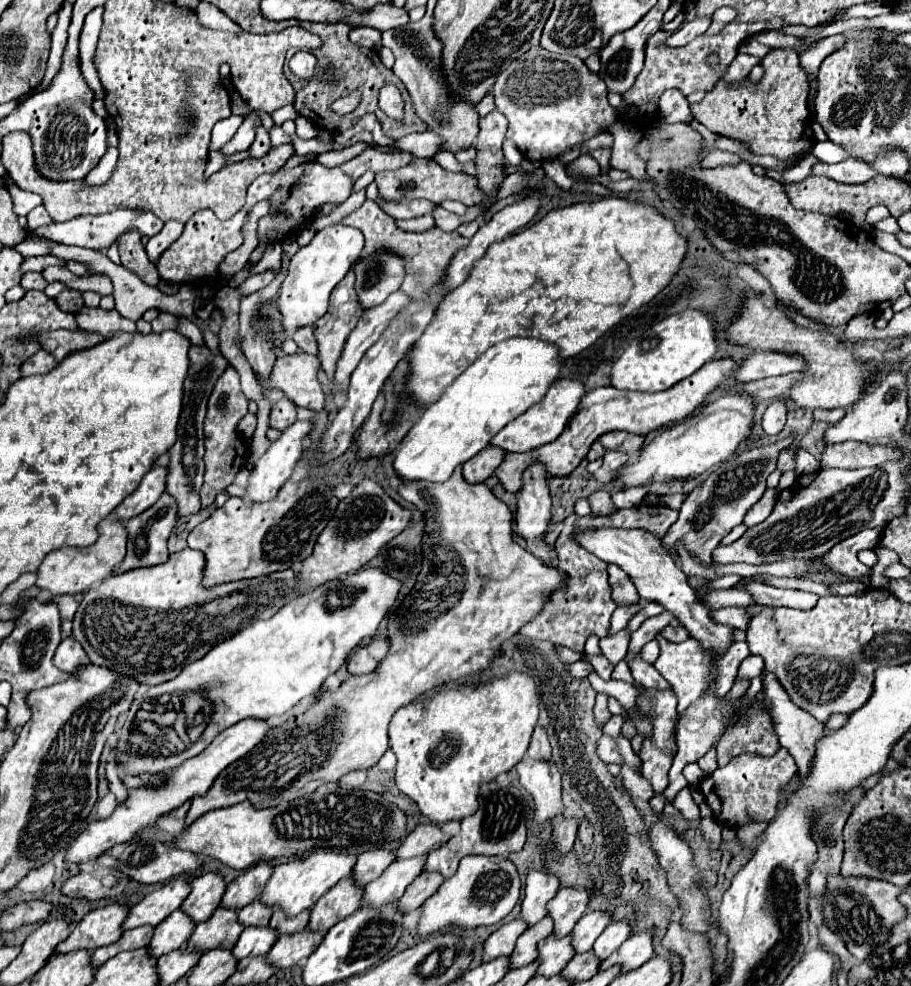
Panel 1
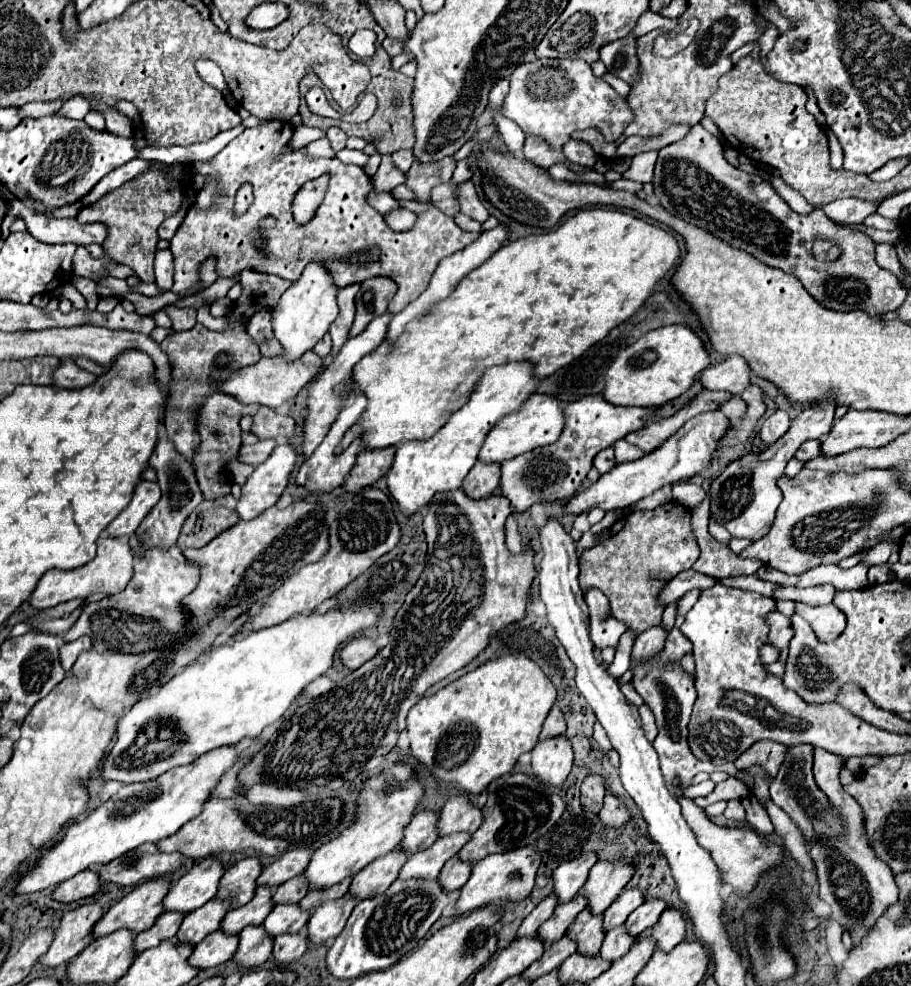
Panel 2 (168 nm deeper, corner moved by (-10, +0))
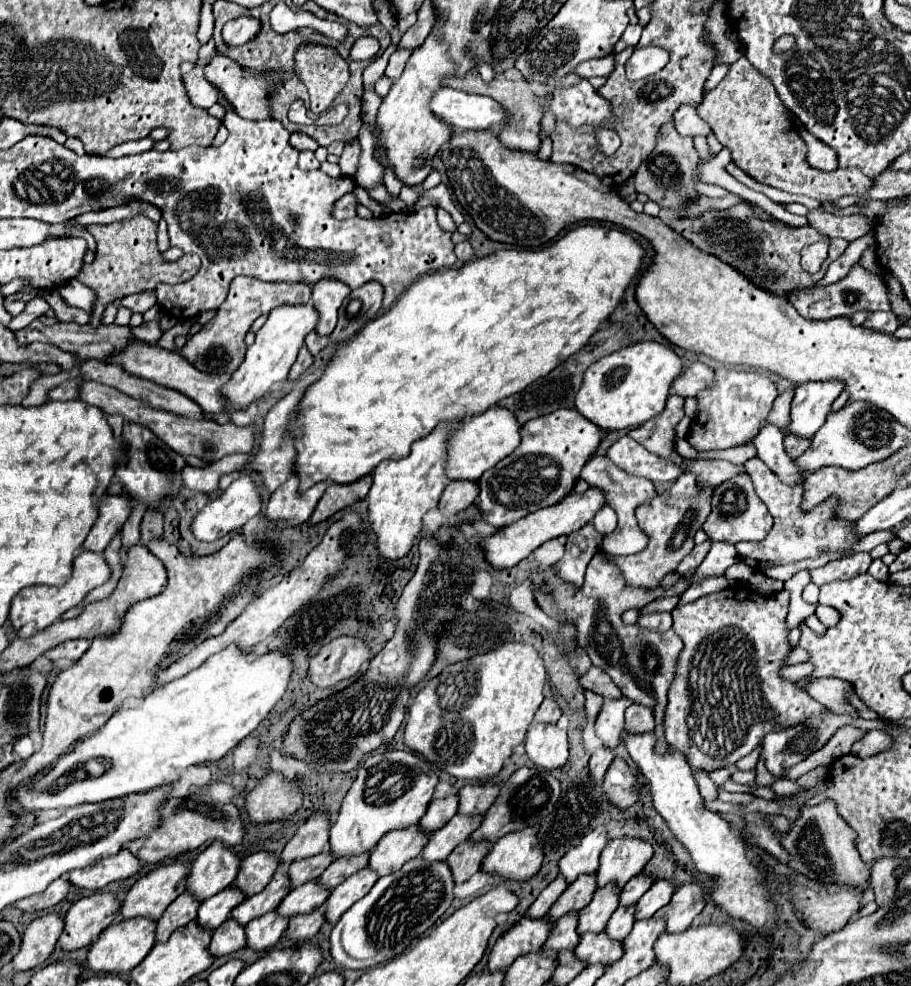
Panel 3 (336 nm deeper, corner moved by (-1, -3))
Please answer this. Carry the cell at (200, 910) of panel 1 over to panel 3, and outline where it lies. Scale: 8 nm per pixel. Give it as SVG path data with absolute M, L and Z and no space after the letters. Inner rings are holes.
M255 852L241 860L239 874L233 880L233 888L239 888L247 898L259 894L277 870L277 858L269 852Z

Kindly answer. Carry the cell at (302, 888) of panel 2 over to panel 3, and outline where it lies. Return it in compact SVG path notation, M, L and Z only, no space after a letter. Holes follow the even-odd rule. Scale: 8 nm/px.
M327 852L319 854L319 856L311 856L311 858L305 858L305 860L299 860L299 862L293 862L289 866L289 880L291 880L291 890L305 884L305 882L311 882L315 878L319 878L319 874L323 874L323 870L331 864L331 858L327 858Z

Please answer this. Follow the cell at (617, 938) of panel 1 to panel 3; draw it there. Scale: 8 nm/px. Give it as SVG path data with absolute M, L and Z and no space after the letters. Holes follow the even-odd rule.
M657 880L635 904L635 920L651 918L661 906L665 906L673 896L673 884L667 880Z

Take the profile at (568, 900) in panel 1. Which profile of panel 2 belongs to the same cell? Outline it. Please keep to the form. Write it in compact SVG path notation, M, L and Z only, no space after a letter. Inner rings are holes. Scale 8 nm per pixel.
M628 859L598 861L590 869L590 877L582 887L582 893L588 897L590 911L594 915L604 913L612 905L612 901L622 893L634 871L636 867Z

